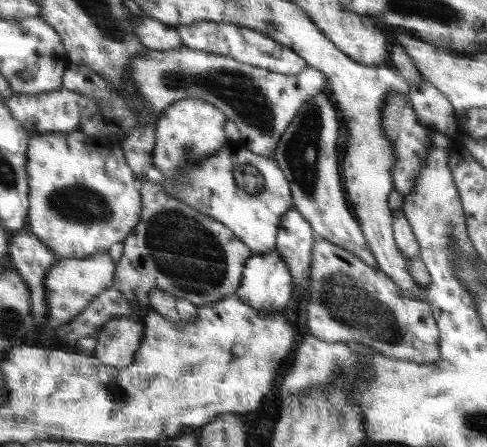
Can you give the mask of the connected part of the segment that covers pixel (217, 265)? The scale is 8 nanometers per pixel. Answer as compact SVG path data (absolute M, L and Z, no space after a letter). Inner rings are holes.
M147 176L141 177L141 195L144 196L141 226L137 226L137 230L133 230L133 234L129 233L127 240L122 242L123 253L116 265L115 280L84 309L83 313L55 329L56 347L59 349L74 348L77 340L85 336L96 338L101 328L115 317L139 317L145 320L152 308L149 304L149 293L153 289L188 300L197 307L208 307L218 304L225 297L235 295L243 284L244 270L251 259L252 249L242 239L237 238L225 223L201 214L179 199L173 199L164 190L163 183L154 182Z

